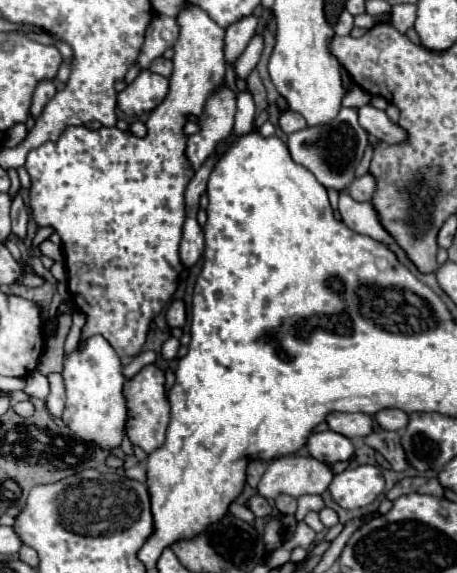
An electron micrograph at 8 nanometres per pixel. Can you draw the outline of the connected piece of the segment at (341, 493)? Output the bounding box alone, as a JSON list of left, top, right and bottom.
[328,466,384,510]

